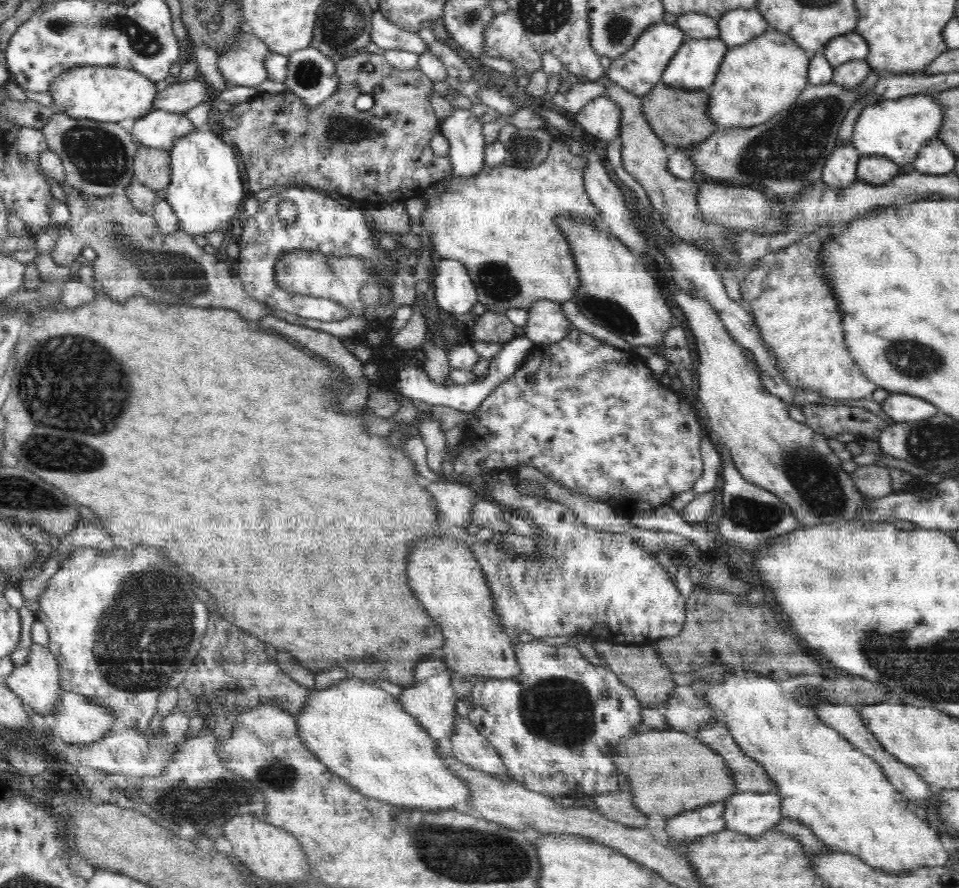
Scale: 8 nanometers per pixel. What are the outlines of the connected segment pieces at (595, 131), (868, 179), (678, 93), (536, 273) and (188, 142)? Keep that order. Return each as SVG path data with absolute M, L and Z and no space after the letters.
M606 96L588 102L574 118L587 134L608 144L612 144L620 134L622 110L614 100Z
M861 157L857 164L857 180L869 185L885 185L900 173L900 165L886 157Z
M662 83L654 86L654 90L642 96L642 111L657 134L658 139L668 149L688 148L706 141L714 131L718 130L717 123L710 119L710 94L707 90L678 90Z
M555 139L548 155L538 157L540 163L534 167L516 167L502 163L471 177L452 177L443 193L435 197L422 194L426 208L422 210L420 224L423 232L431 237L432 254L435 259L454 259L469 271L477 290L477 302L487 306L488 311L498 308L525 308L533 304L528 298L571 299L579 285L575 260L568 241L554 225L558 216L567 216L583 224L600 226L601 215L590 202L584 186L584 170L588 166L585 158L574 156Z
M208 128L196 129L194 134L186 134L174 142L170 152L171 179L165 188L165 200L168 201L172 211L179 219L179 228L194 236L200 232L216 230L220 222L232 221L238 215L240 202L244 200L244 184L242 174L236 162L236 154L232 146L218 137Z

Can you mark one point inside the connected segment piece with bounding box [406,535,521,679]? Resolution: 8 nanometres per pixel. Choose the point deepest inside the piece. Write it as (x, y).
(451, 585)

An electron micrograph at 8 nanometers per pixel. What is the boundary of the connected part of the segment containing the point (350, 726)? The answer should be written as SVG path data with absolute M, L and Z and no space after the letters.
M348 678L346 680L336 681L334 686L326 688L326 690L317 690L314 694L310 694L308 705L301 710L297 717L297 734L301 737L301 741L309 747L309 750L316 755L317 759L328 767L329 771L345 778L350 786L355 787L363 795L370 798L378 799L383 803L396 805L402 808L418 809L422 812L446 812L447 810L454 809L457 802L468 802L470 798L470 791L463 780L460 780L453 770L445 764L444 759L436 751L436 744L434 739L429 735L428 731L424 729L417 722L417 719L412 714L408 714L404 706L401 705L392 695L388 695L386 691L380 687L376 687L373 681L366 681L363 679Z

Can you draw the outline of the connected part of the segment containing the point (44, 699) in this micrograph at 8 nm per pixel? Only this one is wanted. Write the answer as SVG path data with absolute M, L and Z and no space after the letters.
M34 644L29 646L29 655L26 663L16 666L5 679L5 686L13 691L22 703L48 719L57 712L57 702L61 701L62 691L61 669L58 666L57 658L45 646Z

